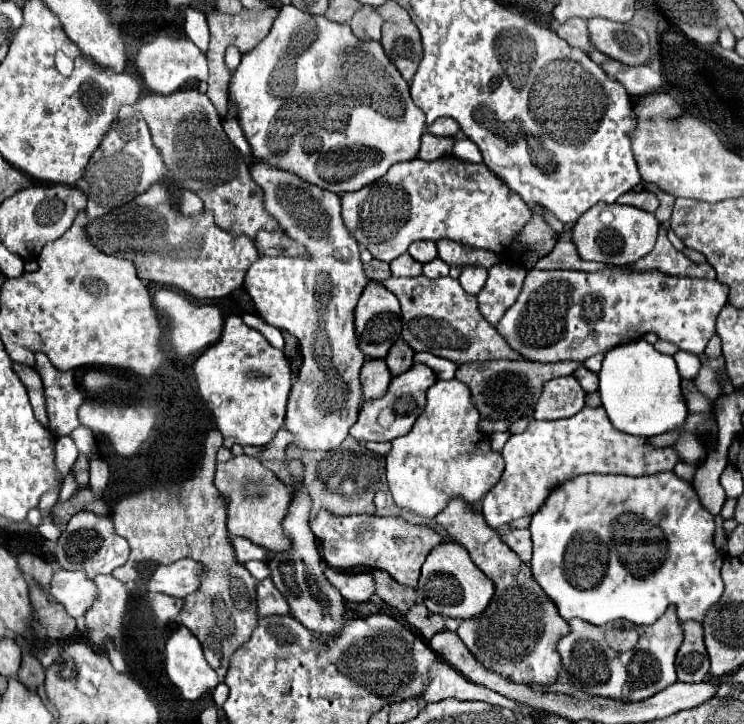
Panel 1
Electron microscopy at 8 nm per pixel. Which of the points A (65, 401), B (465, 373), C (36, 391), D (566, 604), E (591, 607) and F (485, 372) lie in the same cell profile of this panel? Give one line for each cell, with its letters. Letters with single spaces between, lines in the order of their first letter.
A
B F
C
D E

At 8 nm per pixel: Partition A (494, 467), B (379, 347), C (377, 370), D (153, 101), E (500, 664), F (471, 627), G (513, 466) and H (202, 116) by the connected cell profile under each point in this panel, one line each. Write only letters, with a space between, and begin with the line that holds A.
A
B
C
D H
E F
G

